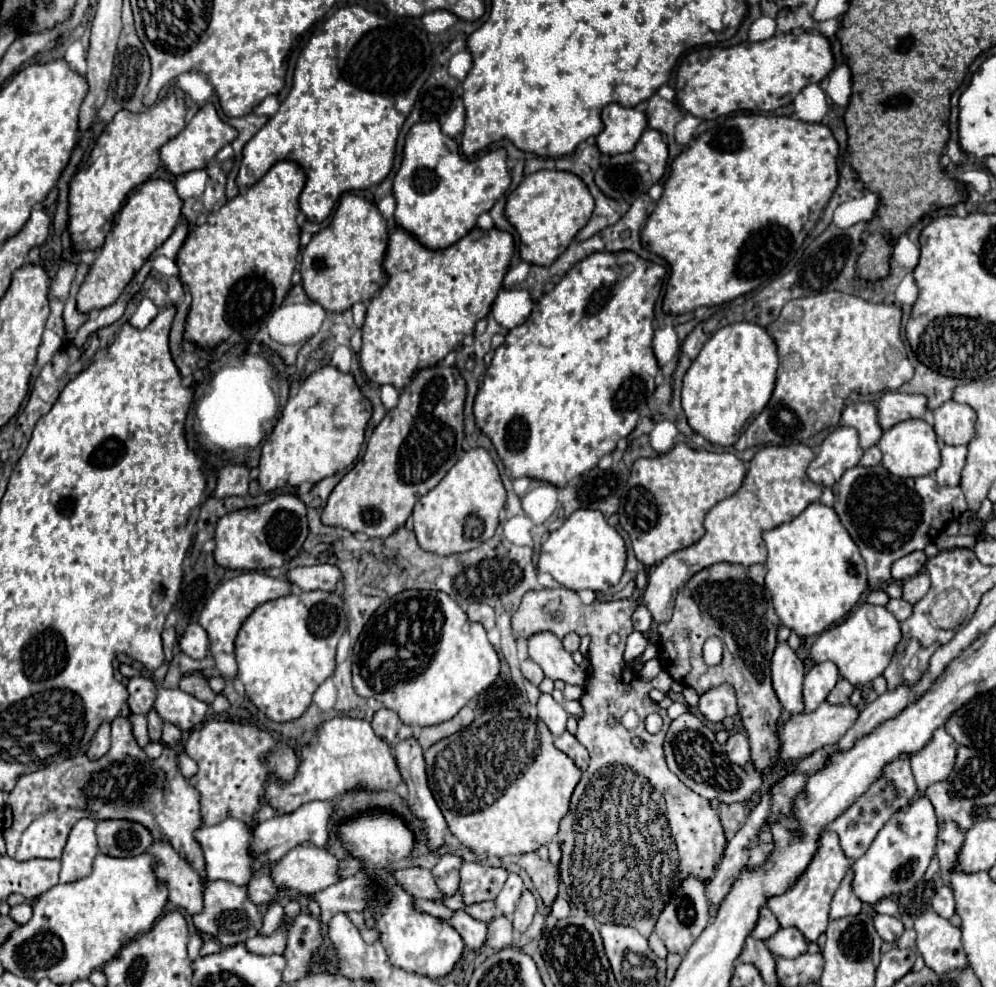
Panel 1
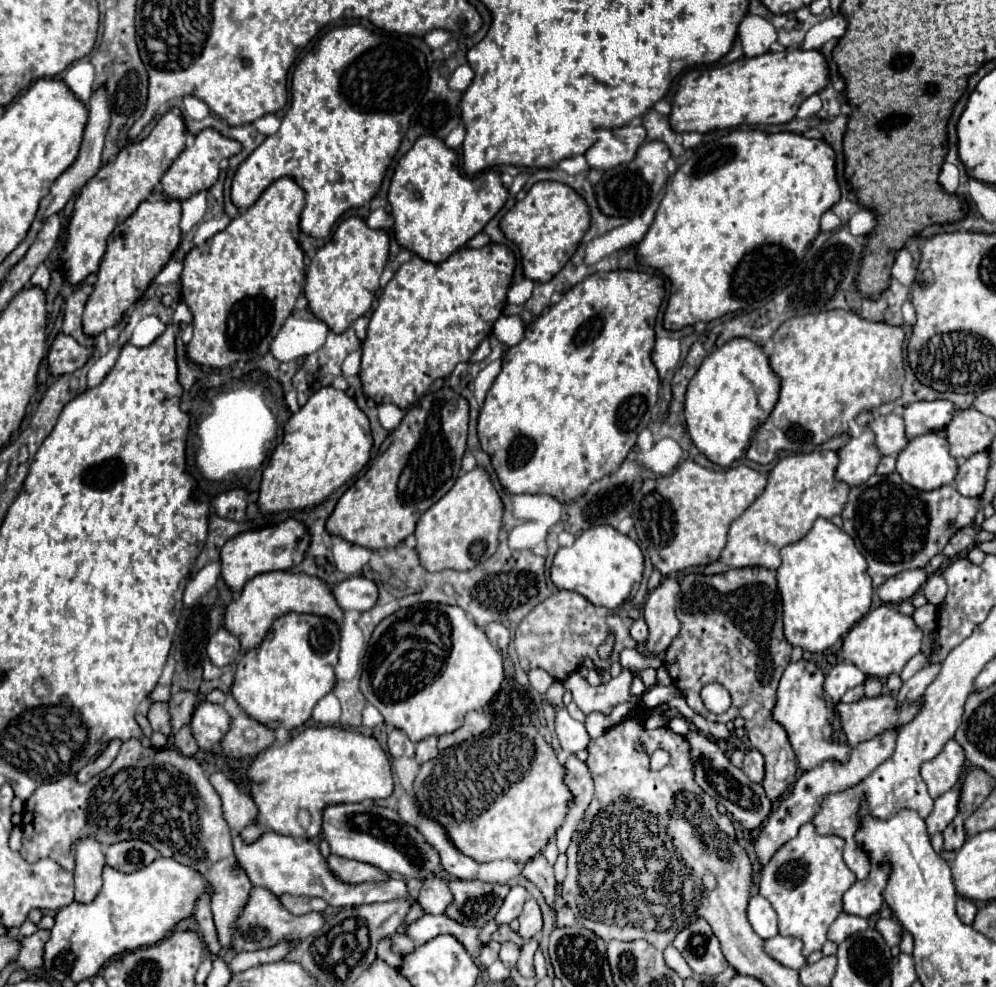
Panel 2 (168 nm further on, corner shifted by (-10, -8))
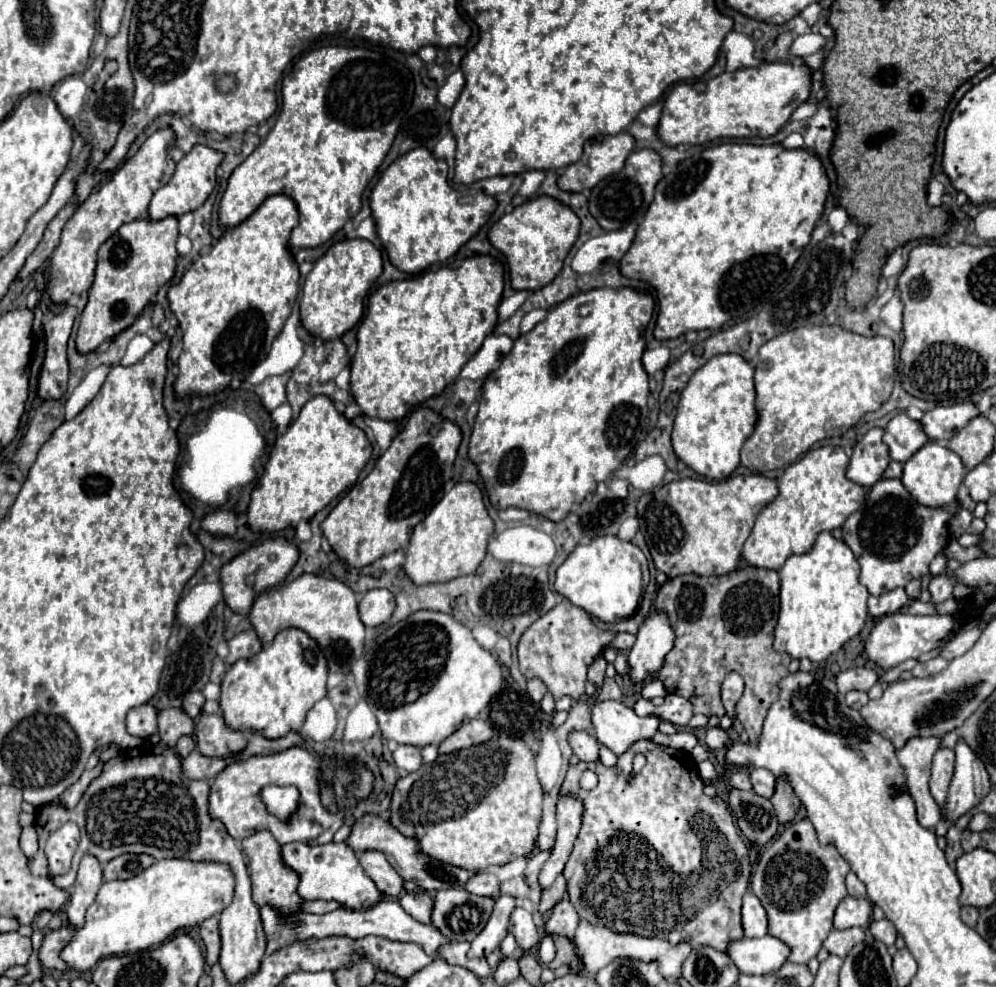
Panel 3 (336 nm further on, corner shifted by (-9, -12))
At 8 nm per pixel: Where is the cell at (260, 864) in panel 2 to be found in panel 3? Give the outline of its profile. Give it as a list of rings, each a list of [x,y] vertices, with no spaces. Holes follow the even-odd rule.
[[[290,842],[282,846],[282,860],[286,866],[300,876],[298,894],[304,900],[334,900],[350,910],[366,910],[378,900],[382,900],[382,892],[378,892],[376,884],[362,872],[356,854],[346,844],[324,844],[324,846],[308,846],[302,842]]]

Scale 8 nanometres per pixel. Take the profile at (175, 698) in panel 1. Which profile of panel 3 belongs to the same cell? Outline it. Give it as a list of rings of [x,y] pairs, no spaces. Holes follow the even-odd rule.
[[[202,712],[196,720],[196,746],[204,756],[230,756],[246,746],[246,734],[232,730],[222,714]]]

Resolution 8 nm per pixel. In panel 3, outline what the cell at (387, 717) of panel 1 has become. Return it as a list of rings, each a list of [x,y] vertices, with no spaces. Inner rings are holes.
[[[398,746],[392,752],[392,758],[394,758],[396,766],[400,770],[406,770],[406,772],[414,772],[422,766],[422,756],[420,756],[420,750],[416,746]]]

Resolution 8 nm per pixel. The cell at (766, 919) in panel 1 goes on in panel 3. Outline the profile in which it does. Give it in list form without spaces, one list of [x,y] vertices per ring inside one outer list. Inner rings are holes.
[[[748,892],[742,902],[742,928],[746,938],[762,938],[768,934],[768,916],[758,896]]]

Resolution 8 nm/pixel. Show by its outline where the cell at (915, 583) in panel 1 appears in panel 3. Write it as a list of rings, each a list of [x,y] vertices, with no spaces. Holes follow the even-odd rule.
[[[940,574],[940,576],[934,576],[930,580],[930,586],[928,586],[930,594],[932,594],[932,602],[944,602],[948,598],[952,598],[952,584],[948,580],[946,574]]]

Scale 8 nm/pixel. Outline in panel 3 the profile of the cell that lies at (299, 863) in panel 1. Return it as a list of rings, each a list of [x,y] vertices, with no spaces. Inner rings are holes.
[[[362,852],[360,864],[364,866],[364,872],[372,882],[386,894],[396,898],[402,892],[402,878],[396,874],[396,870],[388,864],[382,852]]]

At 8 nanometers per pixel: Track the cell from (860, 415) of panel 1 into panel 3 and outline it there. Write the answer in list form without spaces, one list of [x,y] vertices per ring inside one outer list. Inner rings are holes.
[[[904,412],[896,414],[884,428],[884,444],[890,450],[890,458],[906,462],[922,444],[928,442],[916,420],[910,420]]]

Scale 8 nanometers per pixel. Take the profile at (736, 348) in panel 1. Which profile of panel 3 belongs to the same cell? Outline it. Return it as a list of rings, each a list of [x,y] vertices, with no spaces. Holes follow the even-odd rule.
[[[718,354],[696,370],[684,388],[676,410],[672,446],[676,456],[694,472],[712,480],[726,480],[738,468],[740,448],[754,432],[756,422],[754,368],[740,354]]]

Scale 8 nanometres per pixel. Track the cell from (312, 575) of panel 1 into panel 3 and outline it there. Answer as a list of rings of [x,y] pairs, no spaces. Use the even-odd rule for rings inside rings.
[[[374,588],[362,594],[358,604],[358,614],[364,626],[378,626],[390,618],[394,612],[394,596],[384,588]]]

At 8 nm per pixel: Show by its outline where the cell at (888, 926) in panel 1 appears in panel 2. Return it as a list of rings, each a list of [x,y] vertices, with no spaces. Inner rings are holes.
[[[879,918],[877,920],[877,930],[879,930],[879,934],[885,938],[885,942],[889,946],[897,946],[901,942],[901,926],[899,926],[899,922],[895,918],[889,918],[889,920]]]

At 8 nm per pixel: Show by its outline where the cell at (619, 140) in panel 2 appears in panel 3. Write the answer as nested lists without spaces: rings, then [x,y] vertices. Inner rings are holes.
[[[620,132],[616,136],[602,136],[602,138],[592,138],[584,144],[584,154],[576,164],[570,164],[566,172],[560,176],[558,186],[562,190],[572,190],[572,192],[582,192],[584,188],[594,188],[602,178],[608,174],[620,172],[622,164],[626,162],[626,156],[634,150],[634,138],[628,132]]]

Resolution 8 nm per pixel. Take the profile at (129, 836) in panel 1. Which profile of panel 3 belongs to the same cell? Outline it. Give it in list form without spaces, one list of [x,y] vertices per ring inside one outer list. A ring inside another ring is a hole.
[[[122,854],[104,864],[104,880],[126,880],[126,878],[132,878],[132,876],[144,872],[152,864],[154,864],[152,856]]]

